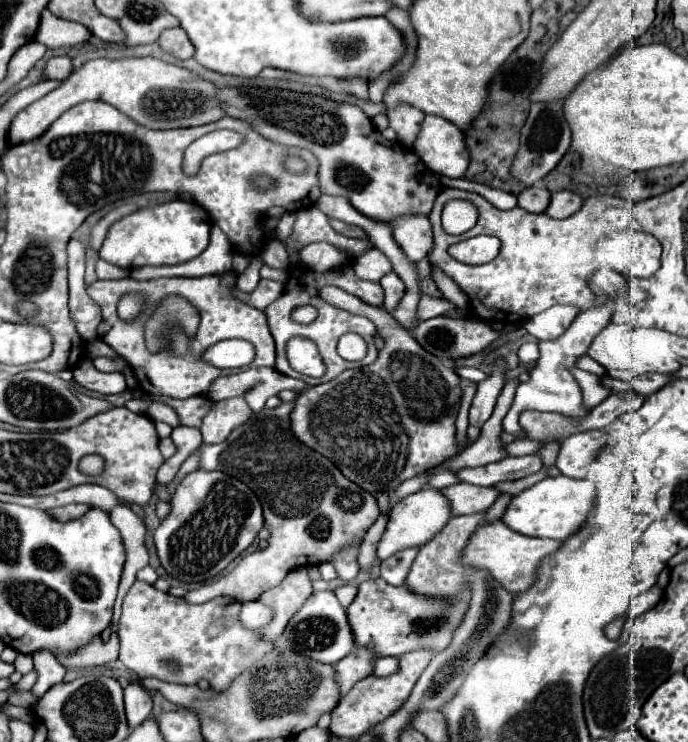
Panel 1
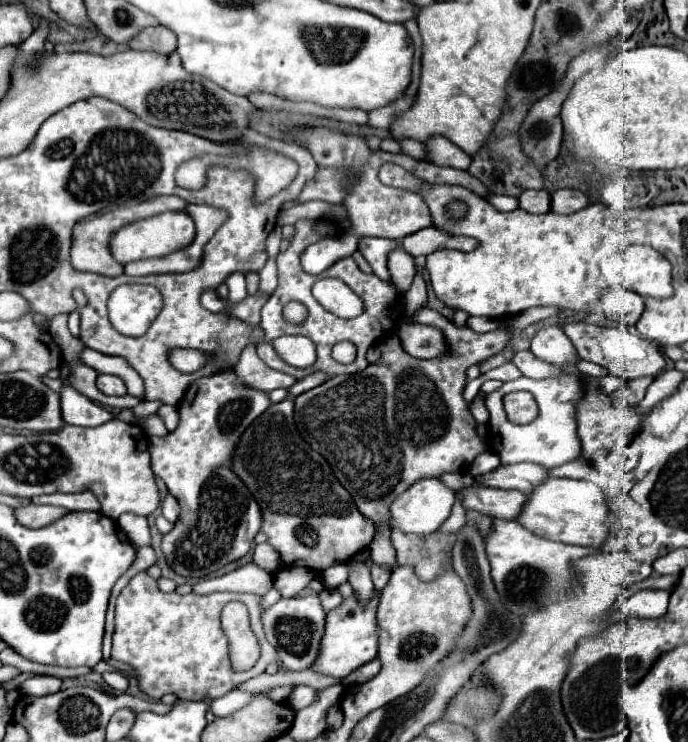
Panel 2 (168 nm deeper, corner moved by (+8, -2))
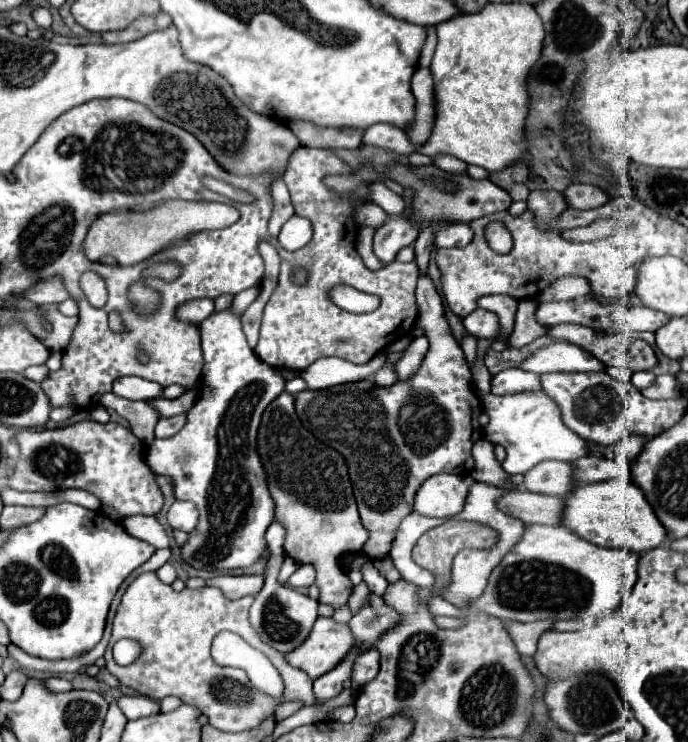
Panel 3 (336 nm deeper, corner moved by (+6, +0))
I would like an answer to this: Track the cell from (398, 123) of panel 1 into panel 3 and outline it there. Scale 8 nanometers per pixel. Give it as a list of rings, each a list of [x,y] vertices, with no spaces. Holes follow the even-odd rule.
[[[439,155],[439,157],[433,157],[435,159],[435,165],[439,169],[443,169],[445,173],[449,175],[457,175],[457,173],[465,173],[467,171],[467,163],[451,157],[451,155]]]

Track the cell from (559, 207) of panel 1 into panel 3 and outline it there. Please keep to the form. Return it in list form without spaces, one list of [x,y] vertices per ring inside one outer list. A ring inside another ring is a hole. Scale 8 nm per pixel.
[[[573,183],[563,195],[573,209],[595,209],[609,201],[609,195],[605,191],[585,183]]]

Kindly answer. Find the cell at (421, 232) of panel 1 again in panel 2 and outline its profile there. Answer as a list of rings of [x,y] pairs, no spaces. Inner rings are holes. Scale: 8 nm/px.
[[[425,227],[421,231],[415,231],[413,235],[407,235],[405,239],[399,241],[399,245],[413,257],[419,255],[429,255],[439,249],[455,249],[455,251],[475,251],[477,249],[477,239],[471,237],[451,237],[435,227]]]

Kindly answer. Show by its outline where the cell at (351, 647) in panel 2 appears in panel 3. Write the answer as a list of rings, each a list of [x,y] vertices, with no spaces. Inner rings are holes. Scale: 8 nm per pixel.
[[[319,617],[303,645],[285,653],[291,667],[305,671],[311,679],[331,671],[355,645],[347,625],[339,625],[333,619]]]

